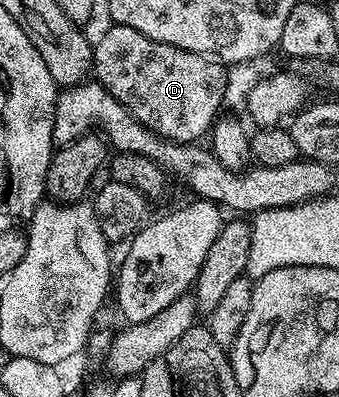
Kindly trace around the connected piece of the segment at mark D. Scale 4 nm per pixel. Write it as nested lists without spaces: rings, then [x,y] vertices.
[[[117,23],[93,44],[93,76],[149,130],[179,144],[199,142],[210,133],[227,92],[228,69],[210,56],[145,38]]]

